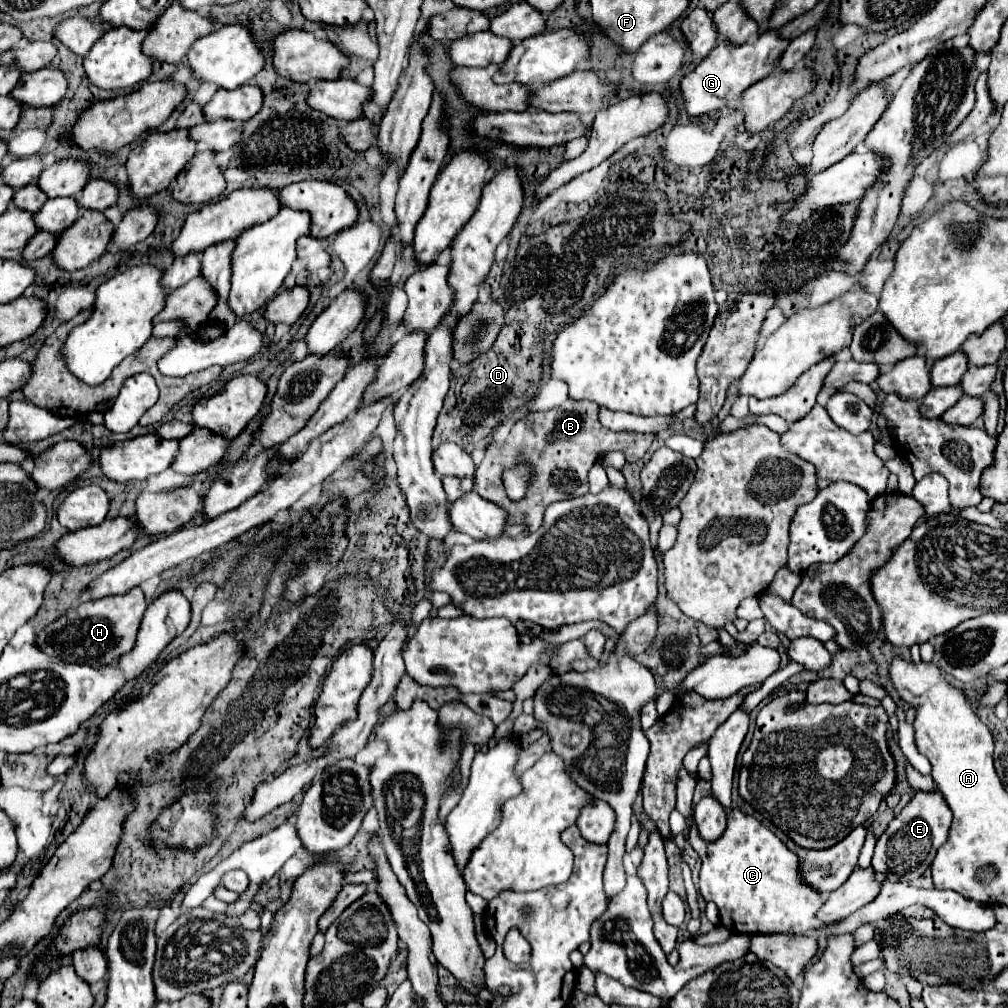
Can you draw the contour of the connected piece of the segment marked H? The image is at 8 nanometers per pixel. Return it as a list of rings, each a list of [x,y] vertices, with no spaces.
[[[132,587],[128,593],[102,597],[90,603],[80,603],[78,607],[66,611],[56,621],[46,625],[38,637],[36,647],[48,655],[66,659],[66,663],[80,663],[80,665],[112,665],[120,659],[120,655],[128,653],[134,647],[136,633],[146,611],[148,603],[140,587]]]

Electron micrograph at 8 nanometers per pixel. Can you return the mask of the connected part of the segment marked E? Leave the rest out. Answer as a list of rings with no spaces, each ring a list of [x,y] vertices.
[[[916,791],[910,803],[898,813],[898,817],[878,837],[876,851],[872,857],[874,871],[886,877],[898,875],[902,877],[902,881],[912,881],[920,877],[928,869],[938,847],[946,841],[950,823],[952,823],[952,811],[942,799],[940,791]]]

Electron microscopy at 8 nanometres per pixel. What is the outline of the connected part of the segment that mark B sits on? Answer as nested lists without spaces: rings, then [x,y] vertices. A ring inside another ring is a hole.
[[[568,399],[556,409],[528,413],[528,417],[520,419],[512,427],[502,447],[490,445],[486,449],[486,457],[476,469],[478,495],[506,509],[510,525],[526,523],[530,531],[536,531],[538,527],[542,527],[542,517],[550,503],[582,497],[588,493],[588,471],[604,453],[622,451],[628,463],[642,459],[652,445],[652,435],[642,435],[632,431],[612,433],[600,423],[598,413],[600,407],[586,399],[582,401]],[[520,463],[534,469],[534,479],[530,481],[526,495],[518,501],[512,501],[508,499],[506,489],[502,487],[502,471],[516,467]]]

